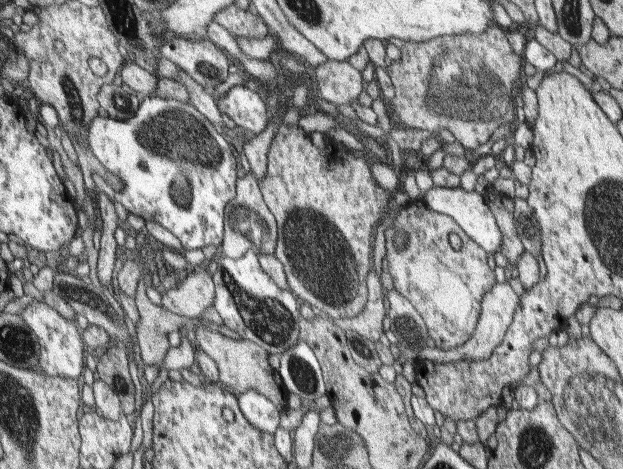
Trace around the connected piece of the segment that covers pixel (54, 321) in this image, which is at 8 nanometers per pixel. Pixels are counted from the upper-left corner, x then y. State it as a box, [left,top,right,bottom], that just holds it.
[20,300,84,379]

